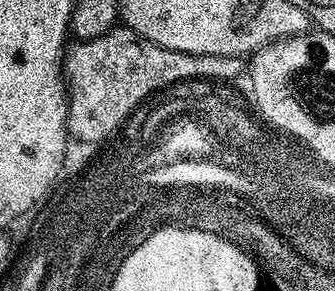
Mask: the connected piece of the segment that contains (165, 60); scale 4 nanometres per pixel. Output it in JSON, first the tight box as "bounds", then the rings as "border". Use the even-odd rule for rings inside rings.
{"bounds":[64,26,244,140],"border":[[[125,26],[111,28],[102,35],[101,43],[114,44],[114,48],[80,46],[80,66],[78,66],[74,46],[69,49],[68,59],[64,64],[64,76],[69,78],[74,88],[104,89],[103,92],[74,92],[74,104],[70,108],[70,124],[74,124],[74,132],[78,132],[78,136],[86,136],[86,140],[94,140],[94,136],[110,132],[110,128],[114,128],[114,124],[118,124],[118,120],[122,120],[126,112],[134,116],[139,105],[147,98],[153,97],[159,90],[178,86],[195,78],[211,82],[234,82],[234,79],[244,72],[244,64],[239,57],[195,56],[176,50],[164,50],[164,46],[148,42],[140,34]],[[82,54],[86,66],[82,66]],[[92,62],[96,62],[96,66],[92,66]]]}

